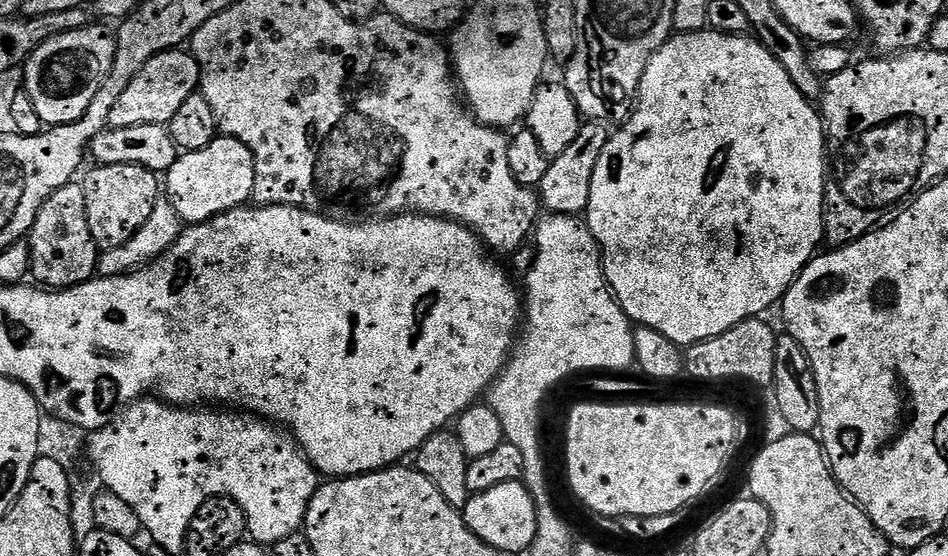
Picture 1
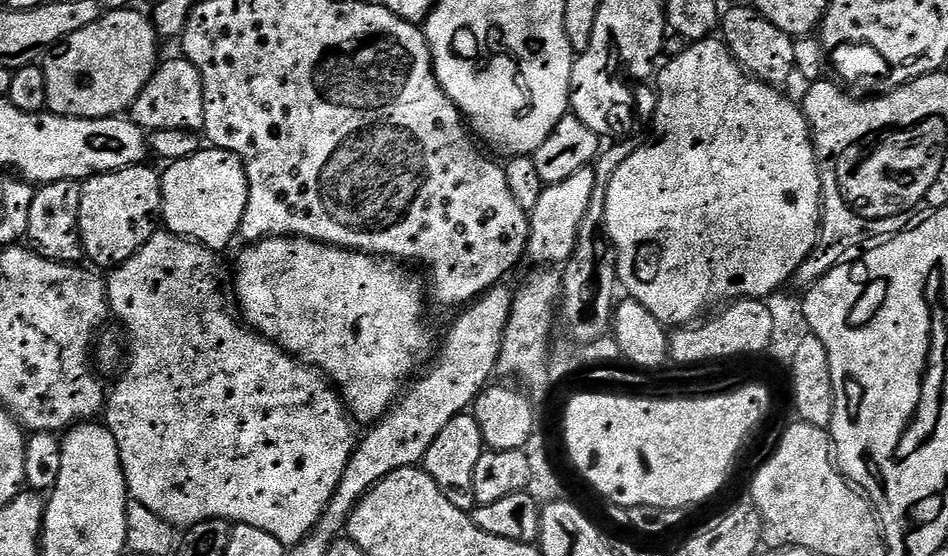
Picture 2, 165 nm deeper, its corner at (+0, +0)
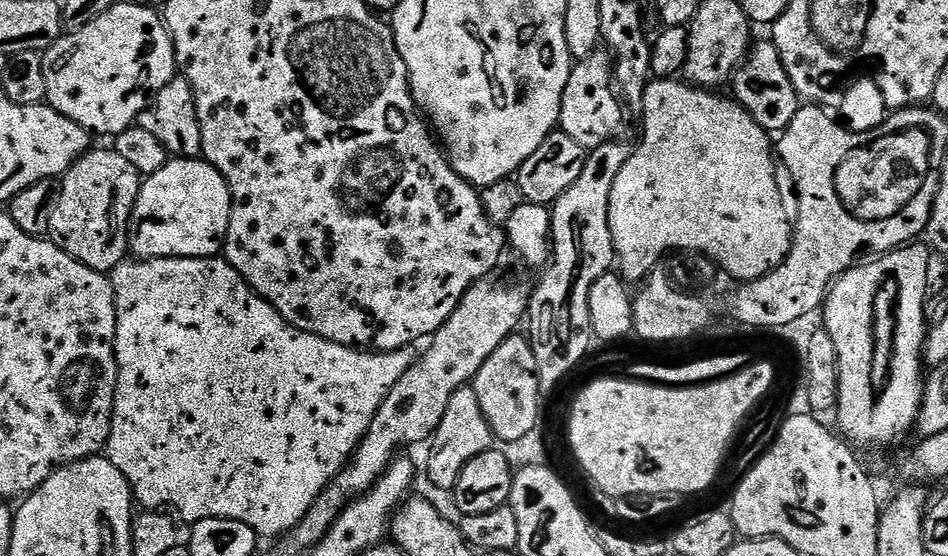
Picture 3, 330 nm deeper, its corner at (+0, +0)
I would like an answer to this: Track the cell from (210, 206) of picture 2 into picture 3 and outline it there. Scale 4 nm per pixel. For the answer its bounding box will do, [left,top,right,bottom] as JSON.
[128,159,232,261]

